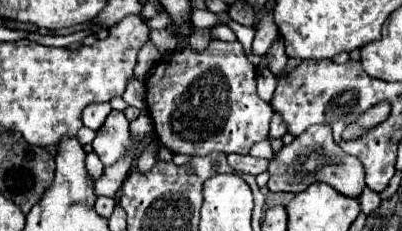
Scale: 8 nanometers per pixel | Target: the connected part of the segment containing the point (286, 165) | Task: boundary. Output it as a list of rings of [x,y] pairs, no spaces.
[[[311,125],[305,133],[295,137],[291,145],[283,145],[283,149],[279,153],[273,153],[273,157],[269,159],[267,171],[271,175],[267,183],[271,191],[299,193],[299,191],[305,191],[311,183],[321,181],[341,191],[343,195],[357,197],[365,187],[365,173],[363,173],[361,161],[341,151],[341,147],[333,141],[331,127],[327,125]]]

